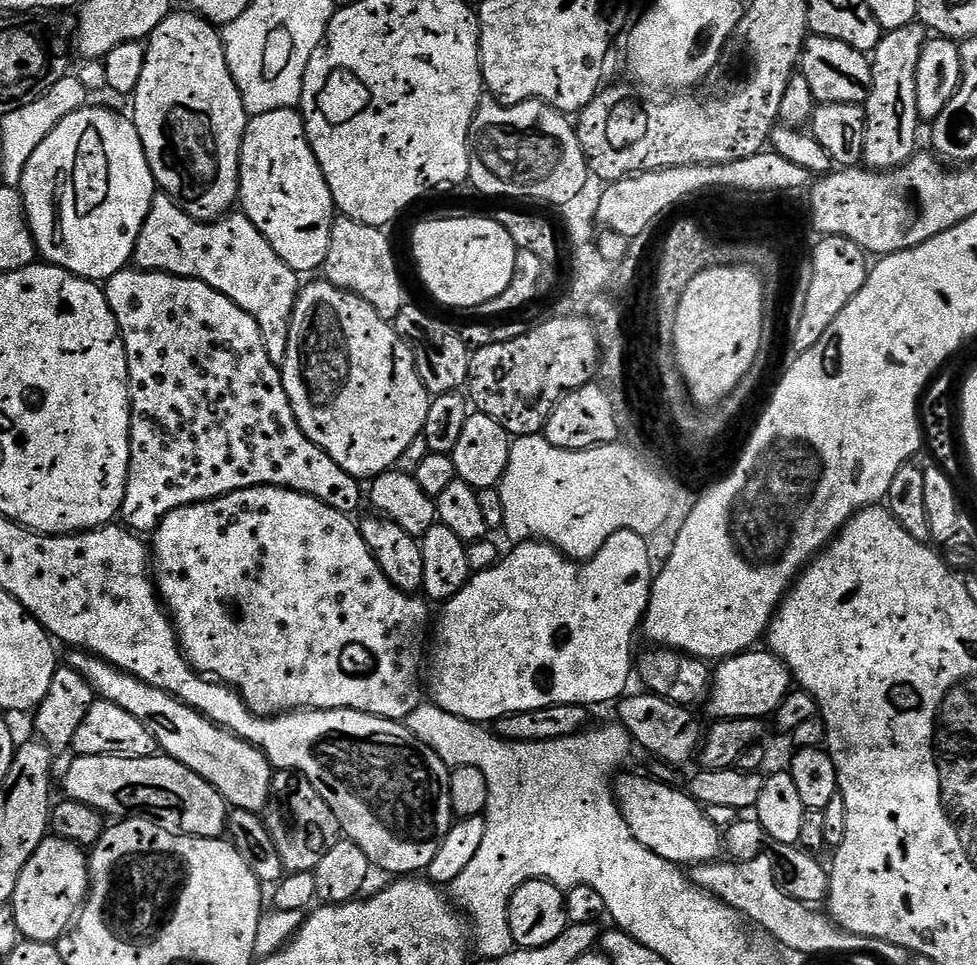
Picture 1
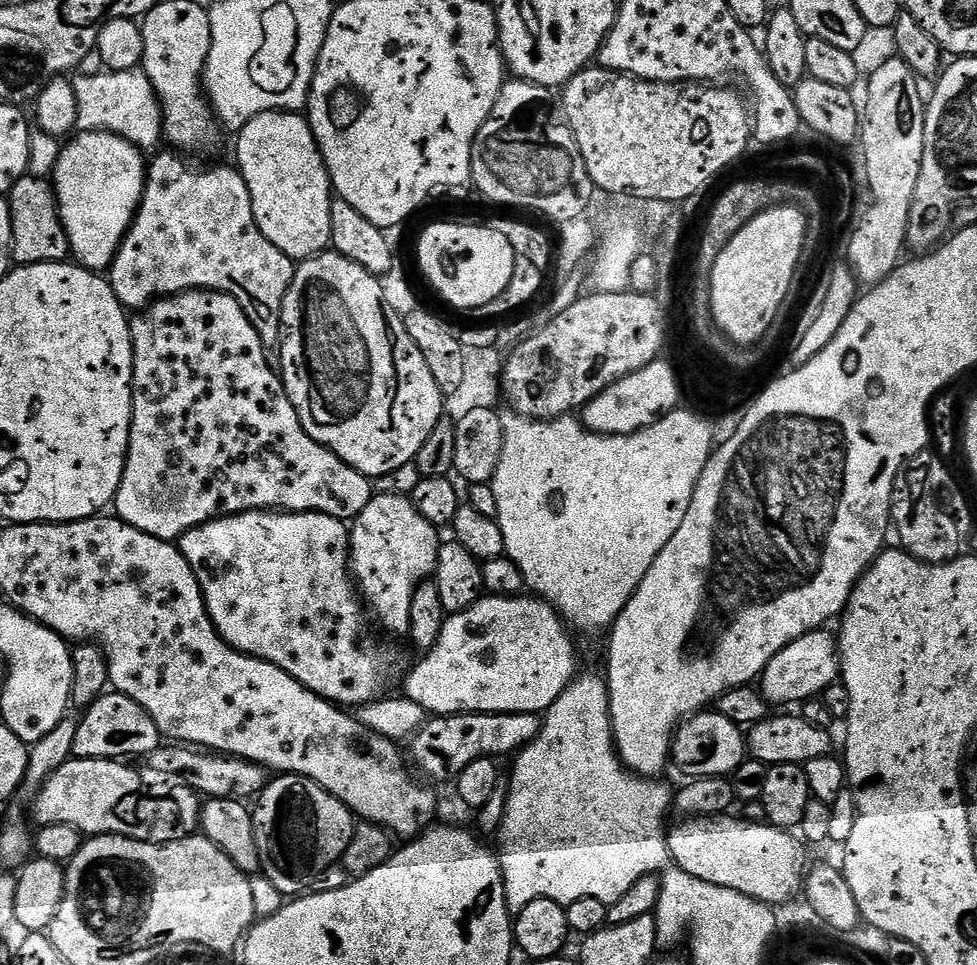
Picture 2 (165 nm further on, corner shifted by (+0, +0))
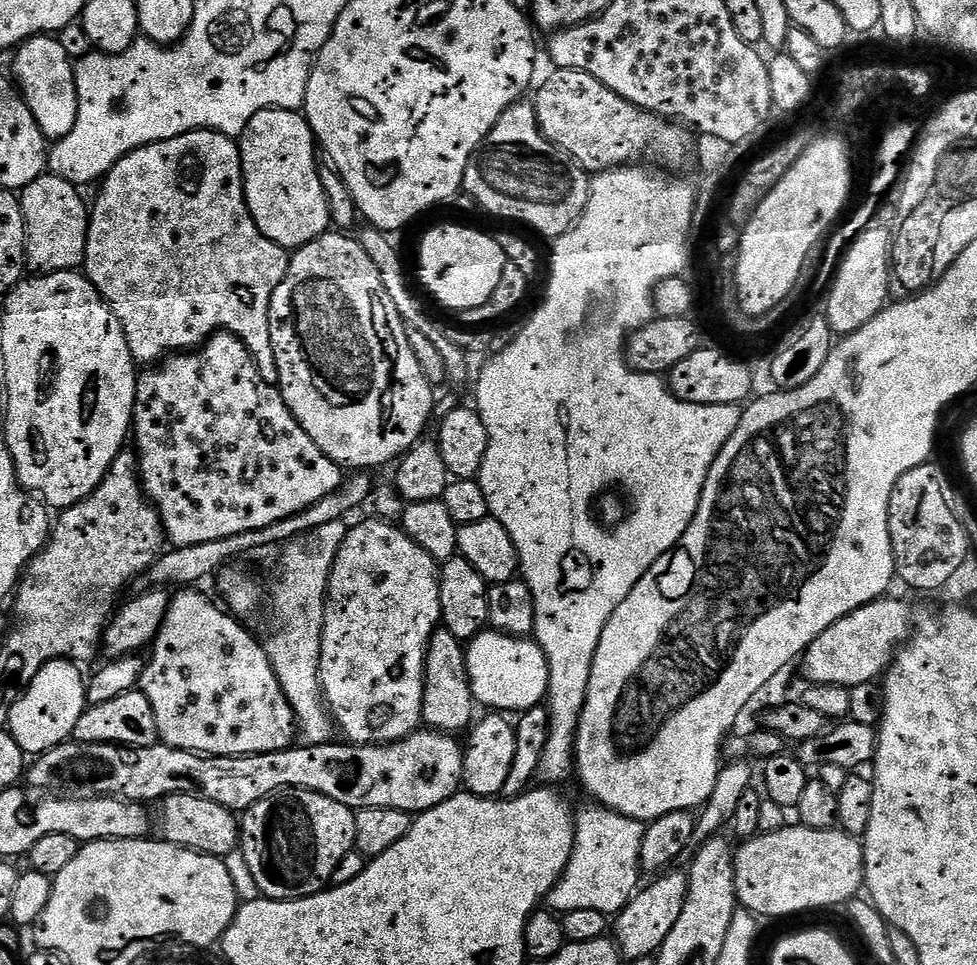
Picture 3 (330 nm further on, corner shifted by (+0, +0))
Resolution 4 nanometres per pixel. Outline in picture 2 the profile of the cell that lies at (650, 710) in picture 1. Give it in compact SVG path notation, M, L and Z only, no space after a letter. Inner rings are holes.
M705 710L680 722L673 733L670 764L686 780L712 776L726 778L744 763L746 755L747 743L741 727L715 710Z

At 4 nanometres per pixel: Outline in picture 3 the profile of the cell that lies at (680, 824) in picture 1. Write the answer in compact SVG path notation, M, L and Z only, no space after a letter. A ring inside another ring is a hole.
M785 826L776 832L757 834L750 840L745 840L735 849L734 859L736 862L736 898L747 911L757 918L763 916L796 916L799 912L808 912L811 908L832 908L835 904L847 905L853 897L859 897L864 888L864 846L857 837L851 836L849 832L839 827L827 828L826 830L814 830L803 826Z

